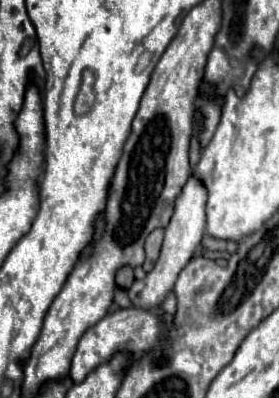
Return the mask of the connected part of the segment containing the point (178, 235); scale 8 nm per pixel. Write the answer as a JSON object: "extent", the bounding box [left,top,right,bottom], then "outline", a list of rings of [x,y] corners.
{"extent":[129,111,207,309],"outline":[[[197,111],[195,113],[195,129],[193,129],[193,137],[191,137],[191,175],[187,179],[187,183],[183,185],[181,193],[175,199],[175,211],[171,215],[169,225],[165,227],[165,241],[163,241],[163,249],[161,249],[161,257],[155,265],[155,269],[151,273],[147,273],[147,277],[143,281],[135,281],[129,289],[129,297],[133,301],[133,307],[143,307],[143,309],[151,309],[161,305],[161,301],[165,299],[165,295],[173,289],[175,279],[179,275],[179,271],[183,269],[183,265],[187,265],[187,261],[193,257],[197,245],[201,243],[203,235],[205,235],[205,205],[207,205],[207,187],[203,185],[201,179],[195,177],[195,167],[201,159],[201,141],[199,141],[199,133],[203,131],[203,117]]]}

